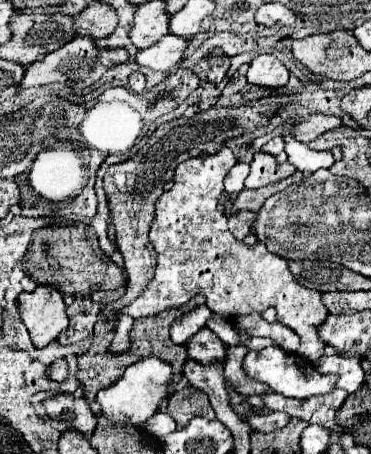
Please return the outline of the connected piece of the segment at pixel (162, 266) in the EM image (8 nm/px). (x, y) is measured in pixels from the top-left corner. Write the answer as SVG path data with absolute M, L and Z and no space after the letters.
M223 147L219 153L209 157L193 157L177 165L175 169L175 185L171 191L163 193L155 203L155 217L149 231L149 241L157 251L157 267L155 277L147 285L147 289L127 307L121 309L121 313L131 315L133 319L139 317L151 317L153 313L161 313L167 309L179 309L183 307L191 297L205 295L207 307L225 317L233 315L247 315L253 311L265 311L269 307L275 307L279 323L287 325L301 337L299 355L307 361L317 361L323 355L323 349L327 347L323 339L319 339L317 327L323 325L327 317L327 309L321 303L321 293L313 289L305 289L299 285L291 271L287 269L287 261L279 255L273 255L267 251L263 243L257 243L255 247L247 247L245 243L239 243L228 229L228 217L220 209L218 198L223 193L223 179L231 171L231 167L237 163L233 151L229 147Z

